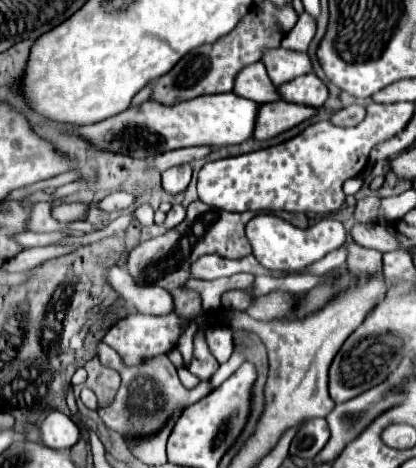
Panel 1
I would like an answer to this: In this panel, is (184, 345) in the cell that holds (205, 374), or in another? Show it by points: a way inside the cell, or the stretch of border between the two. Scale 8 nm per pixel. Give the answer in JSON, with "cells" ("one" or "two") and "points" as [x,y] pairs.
{"cells":"two","points":[[189,368],[190,363],[193,359],[193,340],[199,328]]}

